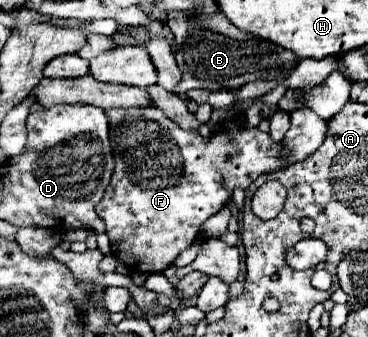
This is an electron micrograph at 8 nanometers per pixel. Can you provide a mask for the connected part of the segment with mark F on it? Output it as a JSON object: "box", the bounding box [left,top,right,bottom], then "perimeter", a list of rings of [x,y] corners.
{"box":[97,107,287,273],"perimeter":[[[157,107],[109,109],[109,111],[107,111],[107,119],[109,119],[109,137],[111,137],[113,157],[115,157],[115,173],[113,173],[113,177],[111,177],[109,187],[105,189],[103,199],[99,201],[97,213],[99,213],[99,217],[101,217],[101,219],[105,221],[105,225],[107,225],[107,237],[109,237],[109,241],[111,241],[113,255],[115,255],[117,259],[121,259],[131,273],[141,273],[141,271],[143,271],[143,273],[161,273],[161,271],[165,271],[165,269],[175,261],[175,257],[177,257],[181,251],[185,251],[187,247],[193,245],[193,241],[195,241],[195,237],[197,237],[197,233],[199,233],[199,227],[201,227],[211,215],[215,215],[215,213],[229,201],[229,197],[231,197],[231,193],[233,193],[233,189],[235,189],[237,185],[243,187],[243,189],[247,189],[259,175],[263,175],[263,173],[275,173],[275,171],[287,167],[285,159],[281,157],[281,155],[283,155],[283,147],[281,147],[279,143],[275,143],[275,141],[269,137],[269,133],[263,133],[263,131],[259,131],[259,129],[243,129],[243,127],[241,127],[241,119],[229,119],[229,121],[225,121],[223,127],[221,127],[221,131],[215,133],[209,141],[205,141],[205,139],[203,139],[199,133],[195,133],[195,131],[183,131],[175,121],[171,121],[171,119],[169,119],[161,109],[157,109]]]}

